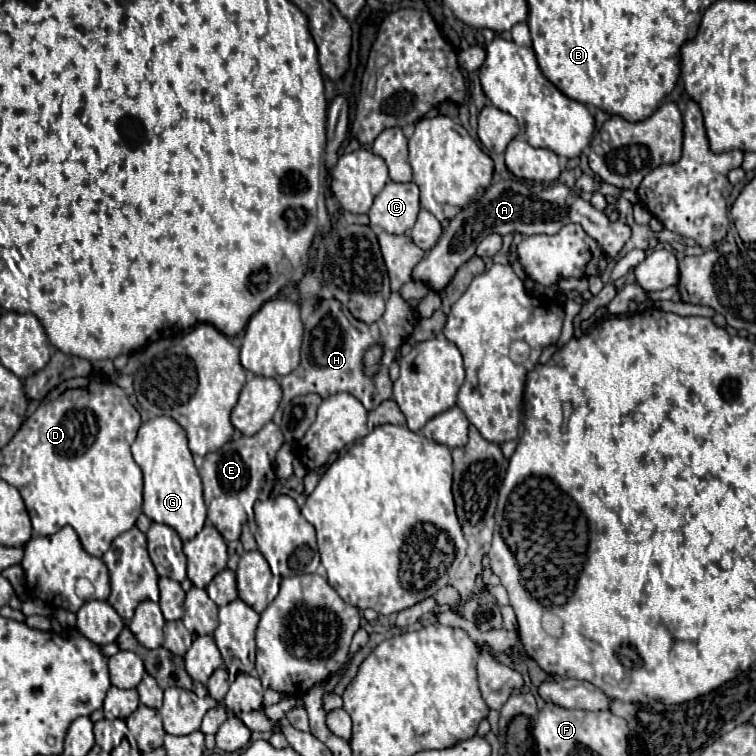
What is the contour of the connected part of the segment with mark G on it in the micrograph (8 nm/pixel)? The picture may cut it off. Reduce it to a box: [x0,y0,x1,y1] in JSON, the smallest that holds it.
[131,417,207,541]

